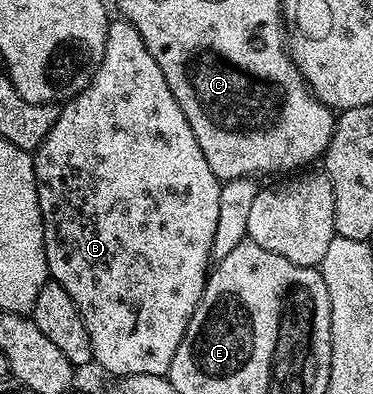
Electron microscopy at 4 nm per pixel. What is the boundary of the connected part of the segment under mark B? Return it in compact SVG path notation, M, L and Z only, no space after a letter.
M122 18L112 19L108 23L105 54L95 75L91 77L85 91L77 93L60 107L57 122L53 122L53 130L49 130L41 146L35 149L33 159L37 198L43 219L47 270L50 279L65 286L69 298L73 298L85 330L89 330L94 363L112 372L110 375L115 378L133 374L167 376L171 370L173 354L177 354L177 346L181 346L181 338L185 338L189 318L193 318L193 310L207 284L209 265L212 263L213 234L217 234L217 198L221 181L215 177L213 170L209 170L209 162L205 162L205 154L201 154L201 146L197 146L197 138L189 122L185 122L185 114L181 114L181 106L177 106L177 98L173 98L173 90L169 90L165 74L161 74L161 66L157 66L153 54L149 54L149 46L141 42L137 26Z

